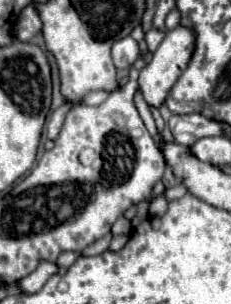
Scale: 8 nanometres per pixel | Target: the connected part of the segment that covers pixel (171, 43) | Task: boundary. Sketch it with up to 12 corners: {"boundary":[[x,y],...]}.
{"boundary":[[193,31],[165,33],[139,71],[139,91],[159,109],[193,53]]}

